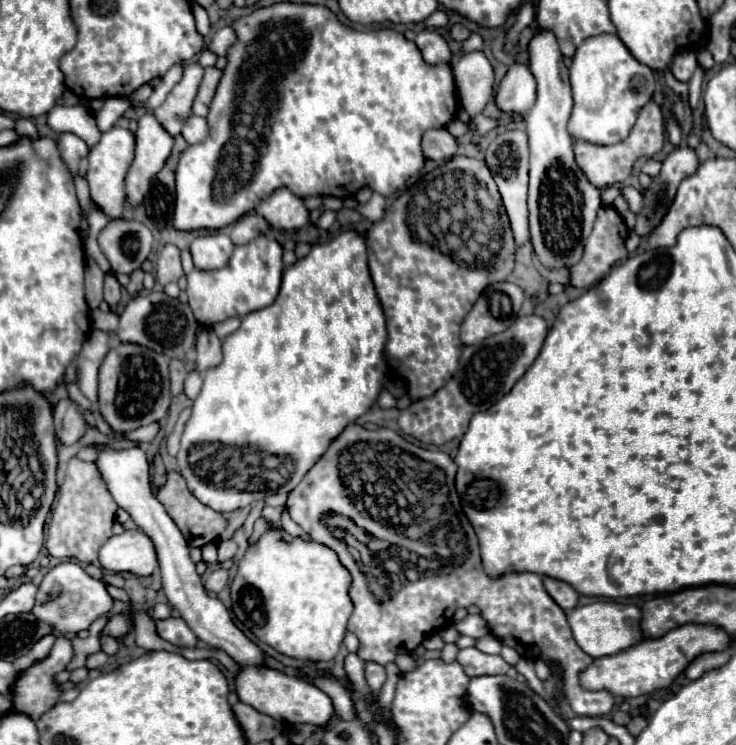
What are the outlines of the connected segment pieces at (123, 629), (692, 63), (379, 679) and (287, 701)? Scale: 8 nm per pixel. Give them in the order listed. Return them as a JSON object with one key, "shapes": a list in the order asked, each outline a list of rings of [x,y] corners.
{"shapes":[[[[113,615],[109,619],[109,623],[107,623],[107,627],[103,629],[103,633],[109,633],[109,635],[113,635],[113,637],[119,639],[121,635],[125,635],[129,631],[129,627],[131,627],[129,617],[125,617],[125,615]]],[[[681,51],[673,59],[673,75],[677,81],[689,81],[693,71],[697,67],[697,55],[695,51]]],[[[367,661],[365,663],[365,681],[371,689],[381,689],[383,683],[385,683],[385,667],[379,665],[379,663],[373,663],[373,661]]],[[[249,667],[241,669],[237,675],[237,693],[243,703],[253,705],[261,713],[271,715],[273,719],[281,721],[283,725],[293,725],[293,723],[311,723],[325,727],[331,723],[335,717],[335,707],[333,701],[327,693],[323,693],[319,687],[313,683],[307,683],[297,677],[289,677],[281,671],[267,669],[267,667]]]]}

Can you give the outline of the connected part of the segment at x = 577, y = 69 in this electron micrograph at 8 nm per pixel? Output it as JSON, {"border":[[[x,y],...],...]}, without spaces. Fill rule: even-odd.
{"border":[[[617,35],[587,37],[571,57],[569,81],[573,89],[573,111],[567,131],[577,141],[613,145],[623,141],[637,121],[639,109],[655,89],[653,71],[639,63]]]}

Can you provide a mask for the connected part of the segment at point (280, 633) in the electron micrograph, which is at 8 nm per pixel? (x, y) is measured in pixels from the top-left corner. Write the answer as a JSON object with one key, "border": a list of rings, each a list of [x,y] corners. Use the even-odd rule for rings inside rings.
{"border":[[[279,525],[269,527],[261,537],[249,543],[243,559],[239,561],[237,575],[231,583],[231,599],[235,617],[249,627],[259,641],[269,643],[277,651],[305,661],[329,661],[337,655],[341,641],[345,637],[347,621],[353,613],[353,601],[349,597],[351,575],[341,565],[337,553],[315,541],[293,537],[293,541],[283,539],[283,531]]]}

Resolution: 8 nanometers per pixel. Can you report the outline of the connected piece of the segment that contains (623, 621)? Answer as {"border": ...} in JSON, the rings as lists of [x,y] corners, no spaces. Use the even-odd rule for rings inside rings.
{"border":[[[595,601],[589,605],[579,605],[567,613],[569,627],[577,645],[591,657],[603,657],[609,653],[619,653],[631,645],[637,645],[643,635],[639,631],[641,611],[635,605],[623,605],[615,601]]]}

